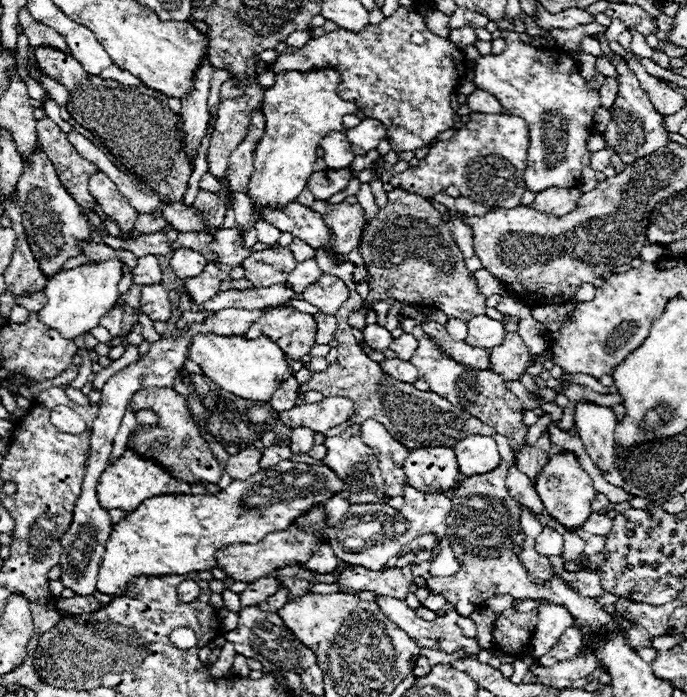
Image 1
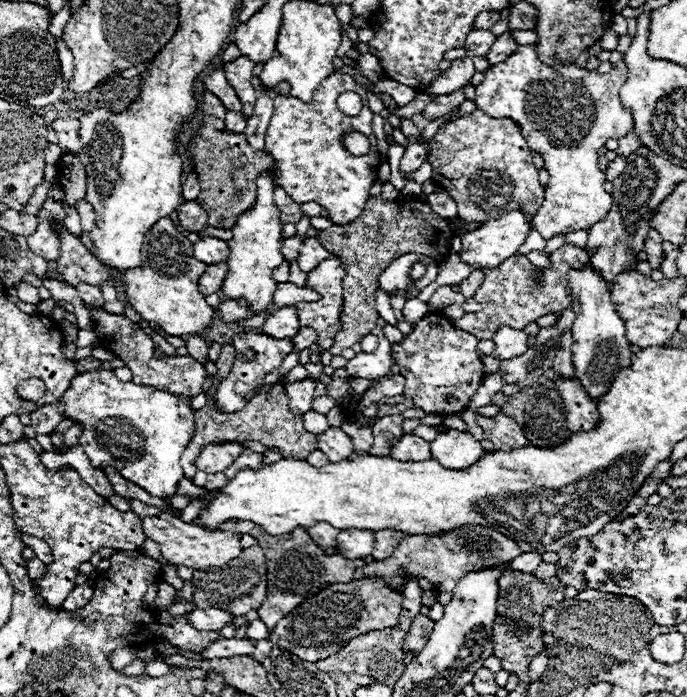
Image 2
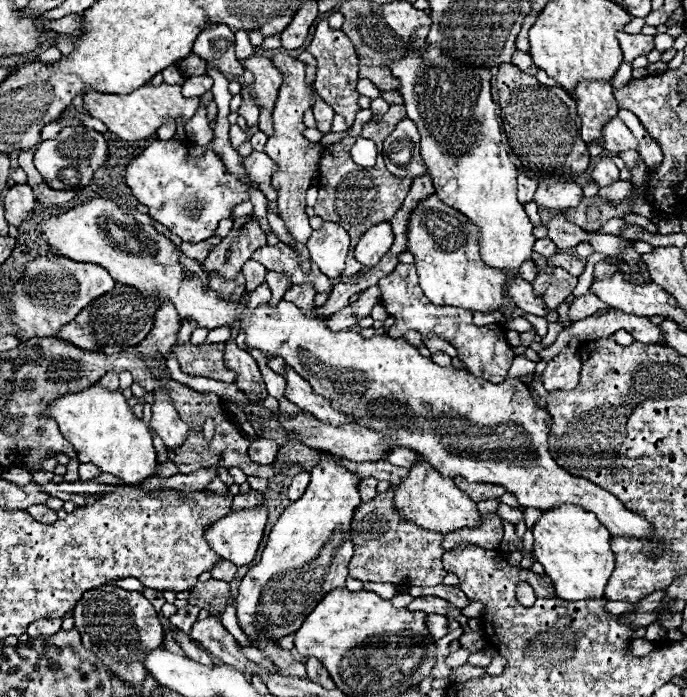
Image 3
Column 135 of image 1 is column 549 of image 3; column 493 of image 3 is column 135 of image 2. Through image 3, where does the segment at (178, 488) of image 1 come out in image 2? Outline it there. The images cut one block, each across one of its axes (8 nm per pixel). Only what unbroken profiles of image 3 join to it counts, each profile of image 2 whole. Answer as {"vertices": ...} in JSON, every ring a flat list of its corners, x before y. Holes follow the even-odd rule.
{"vertices":[[92,370,76,374,60,402,64,404,64,418,70,418,82,426,78,444,82,446,94,468,116,468,126,480,138,484,140,488,146,488,148,494,158,498,170,498,176,494,176,484,184,476,180,456,196,432,194,410,190,408,188,398,180,398,154,386,122,382,114,376,112,370]]}

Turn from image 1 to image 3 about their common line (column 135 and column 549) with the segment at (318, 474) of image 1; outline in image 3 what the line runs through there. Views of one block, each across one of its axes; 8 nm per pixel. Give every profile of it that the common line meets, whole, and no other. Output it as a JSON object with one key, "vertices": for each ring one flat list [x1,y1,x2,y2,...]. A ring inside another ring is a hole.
{"vertices":[[560,504,554,510,546,510,532,532,536,560,544,566,558,598,566,602,604,598,604,586,614,570,614,552,610,550,612,536,592,512,582,512,574,504]]}

